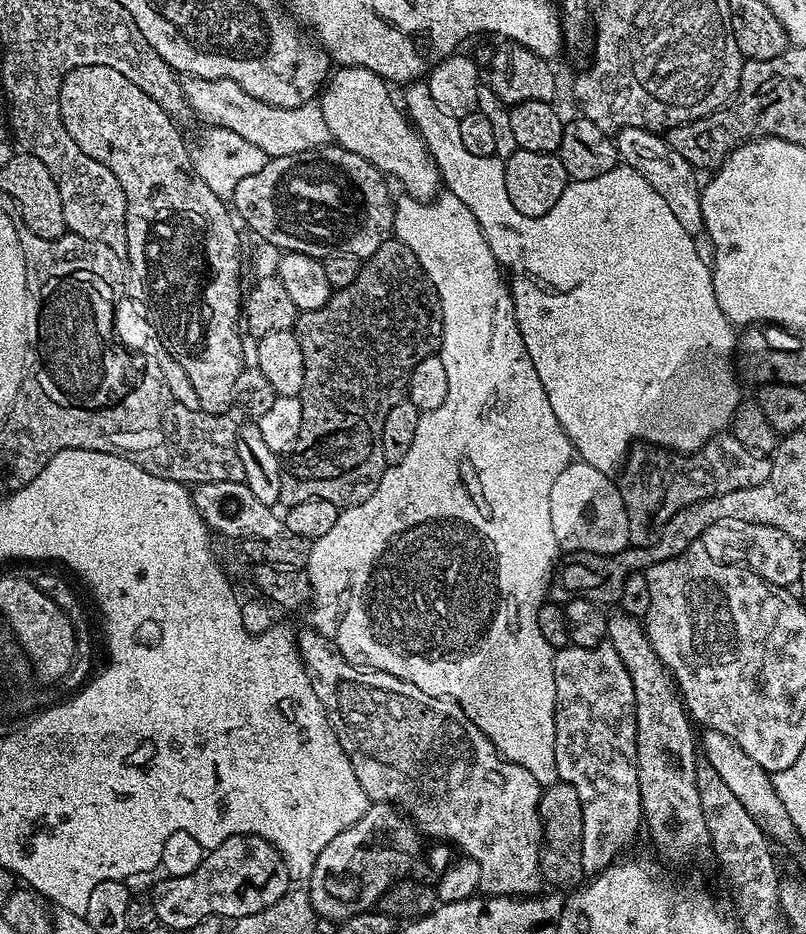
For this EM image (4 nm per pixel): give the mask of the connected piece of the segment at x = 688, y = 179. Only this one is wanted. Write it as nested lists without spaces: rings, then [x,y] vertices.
[[[622,128],[615,133],[614,139],[621,161],[638,174],[642,174],[642,178],[646,178],[646,182],[650,182],[650,186],[654,186],[654,190],[662,194],[666,208],[674,213],[678,222],[682,222],[682,230],[686,230],[694,238],[699,237],[704,232],[704,219],[700,201],[702,184],[701,181],[696,181],[697,169],[693,168],[690,162],[686,162],[682,154],[677,154],[663,135],[648,132],[645,128]]]

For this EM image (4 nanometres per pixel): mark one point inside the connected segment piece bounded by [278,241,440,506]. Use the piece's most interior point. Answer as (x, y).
(356, 347)

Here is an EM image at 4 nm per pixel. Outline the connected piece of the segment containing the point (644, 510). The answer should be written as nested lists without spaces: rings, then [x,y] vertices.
[[[730,434],[707,440],[698,452],[662,455],[666,456],[643,456],[639,450],[633,451],[618,476],[619,490],[629,518],[629,538],[638,547],[646,547],[654,533],[683,507],[732,490],[760,486],[771,474],[772,462],[767,455],[746,450],[746,446]]]

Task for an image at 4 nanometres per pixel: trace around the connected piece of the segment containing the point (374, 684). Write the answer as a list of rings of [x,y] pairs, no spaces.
[[[319,631],[297,635],[294,643],[314,686],[314,694],[322,702],[328,725],[342,750],[346,750],[346,758],[354,766],[354,778],[366,790],[369,801],[400,809],[425,837],[451,842],[463,855],[478,862],[482,866],[481,893],[490,896],[539,893],[542,888],[540,854],[545,834],[540,821],[542,786],[534,774],[501,756],[491,738],[482,734],[453,700],[426,694],[418,686],[394,678],[394,674],[357,668]]]

